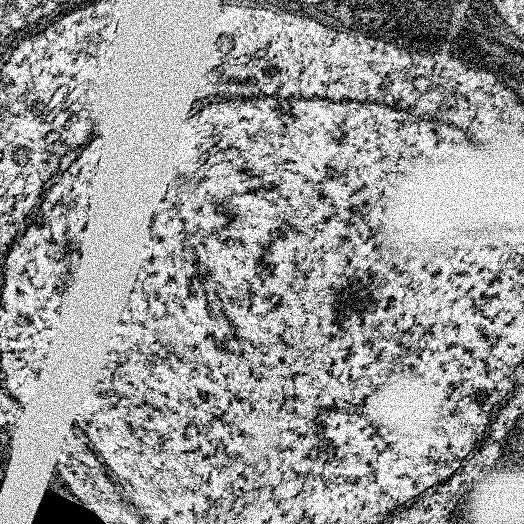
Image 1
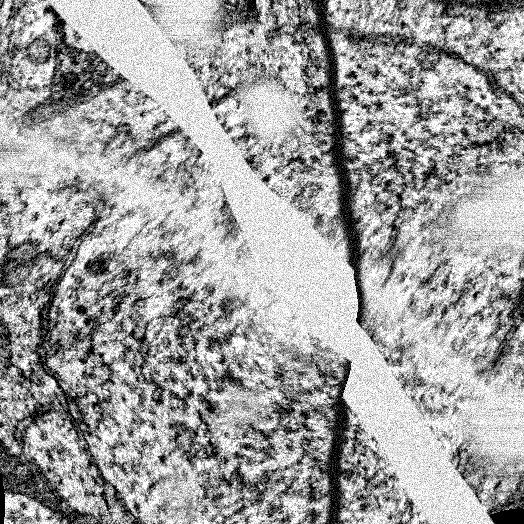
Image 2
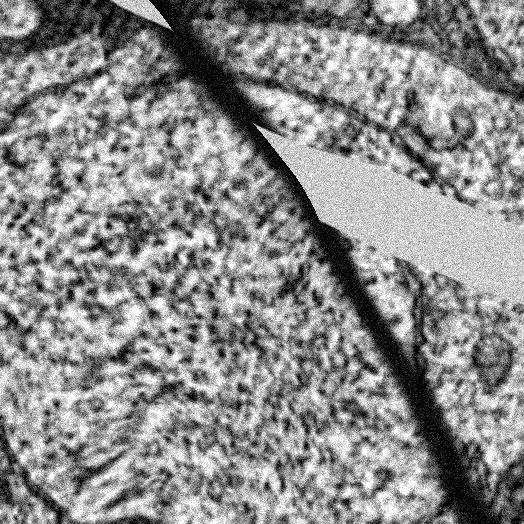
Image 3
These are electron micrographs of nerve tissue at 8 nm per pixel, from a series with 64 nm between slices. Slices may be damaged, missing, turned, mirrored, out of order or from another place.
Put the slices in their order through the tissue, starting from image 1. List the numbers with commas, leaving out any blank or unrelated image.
1, 3, 2

